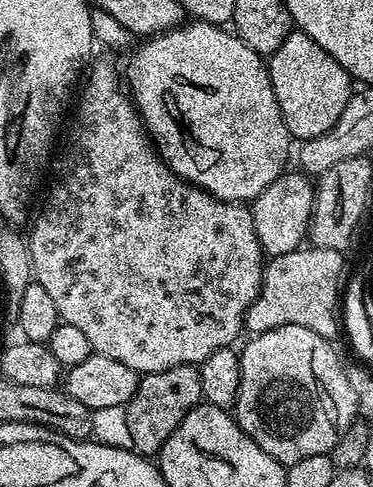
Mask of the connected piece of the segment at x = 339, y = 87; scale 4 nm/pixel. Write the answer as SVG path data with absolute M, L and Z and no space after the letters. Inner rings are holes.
M293 29L273 54L267 59L274 96L278 96L278 108L283 112L286 128L293 139L303 140L322 136L342 116L342 108L354 92L354 82L342 64L330 56L310 36Z

